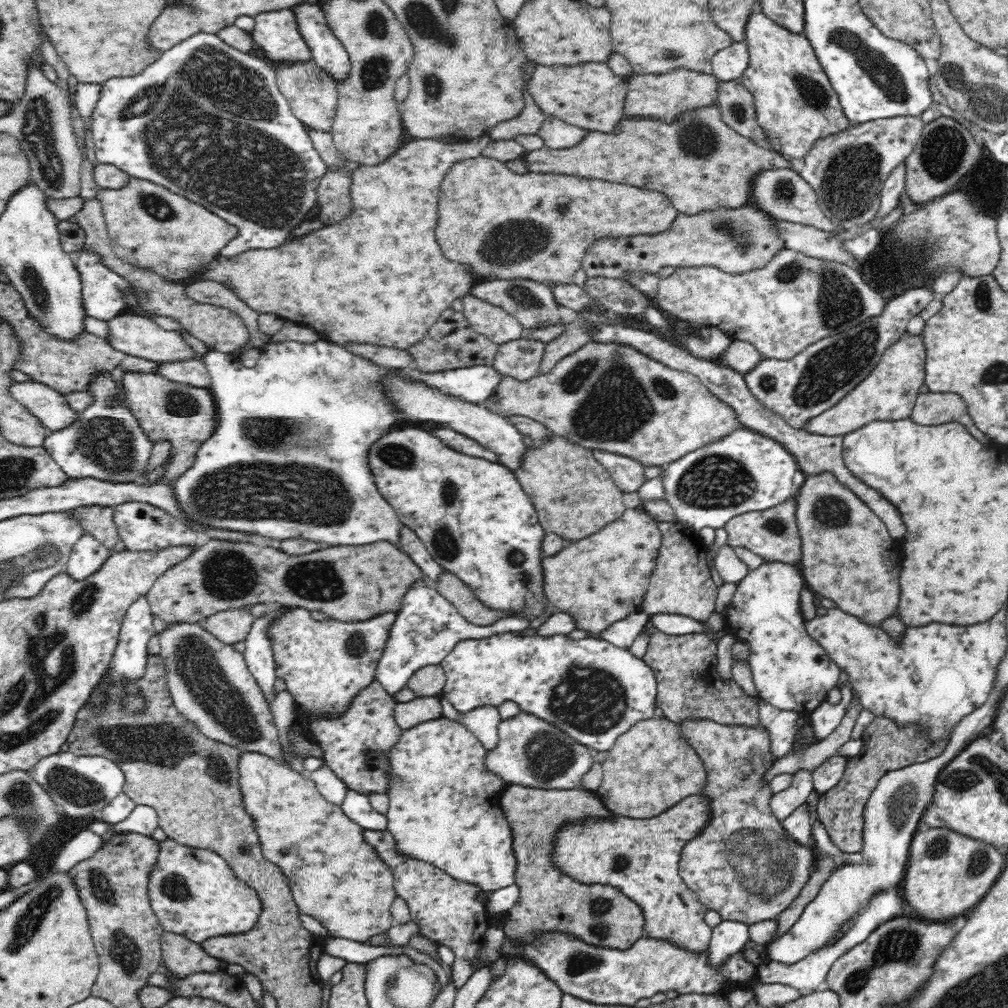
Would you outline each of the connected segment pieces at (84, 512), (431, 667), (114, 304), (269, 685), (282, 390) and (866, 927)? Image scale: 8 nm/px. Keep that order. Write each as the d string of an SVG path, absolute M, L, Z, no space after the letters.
M84 506L78 510L72 510L72 516L76 516L84 528L84 532L92 534L96 540L100 540L106 548L114 548L118 542L118 526L114 522L114 510L108 506Z
M428 664L418 668L406 682L404 690L412 690L416 698L438 696L446 686L446 672L440 664Z
M80 252L76 268L80 272L80 284L86 284L86 306L82 310L86 316L106 322L126 312L128 304L124 304L120 290L126 288L134 294L128 280L106 268L94 252Z
M278 610L272 612L272 614L266 614L262 618L256 618L248 638L244 640L246 642L246 662L248 662L248 668L250 672L254 674L254 678L258 680L258 686L262 688L262 694L268 702L268 706L276 700L278 692L276 692L276 686L274 686L274 680L278 678L276 674L276 662L274 662L274 652L272 652L272 644L270 640L266 638L266 630L268 630L268 624L270 620L278 616Z
M322 338L314 344L306 344L306 342L282 342L282 344L276 342L274 344L274 342L270 342L262 348L260 362L254 368L242 366L242 362L238 360L236 354L210 352L202 360L212 376L210 392L216 398L218 428L216 428L216 434L210 436L198 448L194 466L188 472L184 472L176 482L172 482L172 486L176 488L176 494L180 498L180 506L194 522L198 520L198 522L204 522L206 526L216 526L216 528L224 528L224 530L236 530L236 532L252 532L252 534L270 536L270 538L278 538L278 540L306 538L306 540L330 544L330 546L366 546L366 544L376 544L382 540L382 542L390 542L400 552L406 552L400 544L402 522L400 522L394 506L388 504L380 496L376 482L374 482L374 474L368 466L368 450L372 448L372 442L376 442L382 434L394 430L398 426L398 422L404 420L396 414L394 406L390 402L386 402L386 398L384 398L382 380L384 380L384 374L388 374L384 368L374 366L372 362L358 358L354 354L348 354L342 346L338 346L334 342L326 342Z
M892 886L892 888L886 888L886 890L878 890L870 896L870 900L862 906L862 910L858 912L856 916L856 922L854 926L848 930L848 934L844 938L840 938L834 946L828 946L828 948L820 948L816 952L812 952L810 956L802 958L800 962L796 964L784 964L784 962L776 962L776 960L766 960L760 968L758 968L758 980L762 984L788 984L788 986L794 986L798 990L804 990L806 994L808 992L816 992L816 990L822 990L826 986L826 976L830 974L834 962L844 956L848 950L852 950L856 944L862 944L878 926L882 926L884 922L890 922L890 920L896 920L900 918L902 914L906 914L906 902L904 898L900 896L900 888Z

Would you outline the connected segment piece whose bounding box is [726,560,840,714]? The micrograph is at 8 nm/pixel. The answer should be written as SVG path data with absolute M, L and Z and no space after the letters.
M764 560L762 566L738 582L738 590L726 612L726 626L730 626L728 632L734 638L752 644L748 666L754 676L756 696L780 710L794 708L800 714L810 714L838 686L840 666L806 632L806 618L800 610L800 592L804 588L806 580L800 568L780 560Z

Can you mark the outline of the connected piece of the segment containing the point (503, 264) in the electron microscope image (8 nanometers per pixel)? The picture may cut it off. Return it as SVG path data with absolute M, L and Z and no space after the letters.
M476 156L458 160L444 176L438 198L438 226L434 228L434 234L444 250L444 256L454 262L464 262L472 268L476 280L528 278L538 284L572 284L574 274L584 264L586 250L594 240L604 236L664 232L672 226L676 214L678 208L662 192L578 176L534 172L516 174L500 160Z

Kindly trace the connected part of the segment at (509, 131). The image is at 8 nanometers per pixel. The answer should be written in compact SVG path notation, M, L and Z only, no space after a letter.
M526 58L526 62L524 62L524 108L512 120L504 120L504 122L496 124L490 130L490 140L514 140L516 134L536 134L542 128L548 114L544 114L538 108L538 104L532 100L532 96L528 92L528 82L530 82L536 66L540 66L540 64Z

